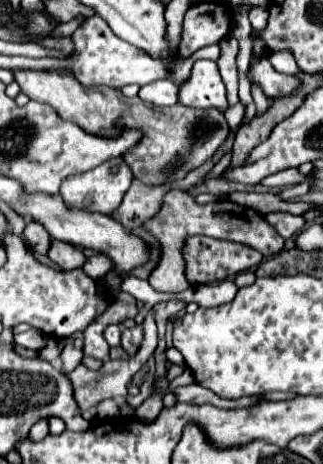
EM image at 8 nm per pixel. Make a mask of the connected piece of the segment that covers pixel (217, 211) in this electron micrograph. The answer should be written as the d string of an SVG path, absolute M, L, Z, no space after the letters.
M171 188L165 194L161 210L153 218L145 220L143 228L147 232L151 232L161 244L161 258L147 278L149 284L159 292L181 292L181 290L189 288L189 282L185 278L185 261L182 254L183 242L187 236L203 234L203 236L211 236L211 238L235 240L235 242L247 244L251 248L257 248L263 256L279 254L285 246L285 240L277 234L277 230L265 220L263 214L255 212L253 208L235 204L231 200L197 204L195 194L181 190L181 188Z

